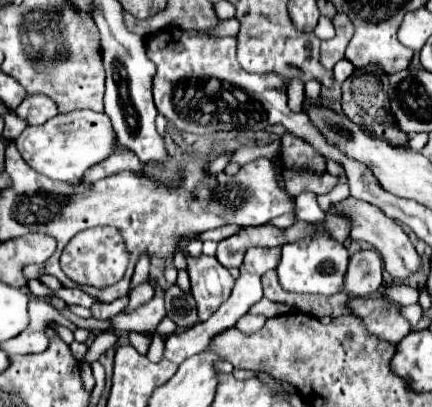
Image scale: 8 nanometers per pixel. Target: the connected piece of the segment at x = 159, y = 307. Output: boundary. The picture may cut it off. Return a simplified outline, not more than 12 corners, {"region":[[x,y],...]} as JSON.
{"region":[[164,292],[130,314],[118,314],[114,332],[152,334],[166,316]]}

